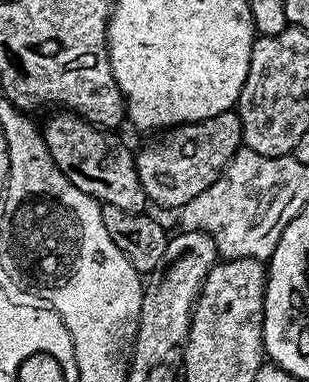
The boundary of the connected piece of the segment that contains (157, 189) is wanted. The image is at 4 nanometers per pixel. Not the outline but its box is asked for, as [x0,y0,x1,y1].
[136,110,243,209]

